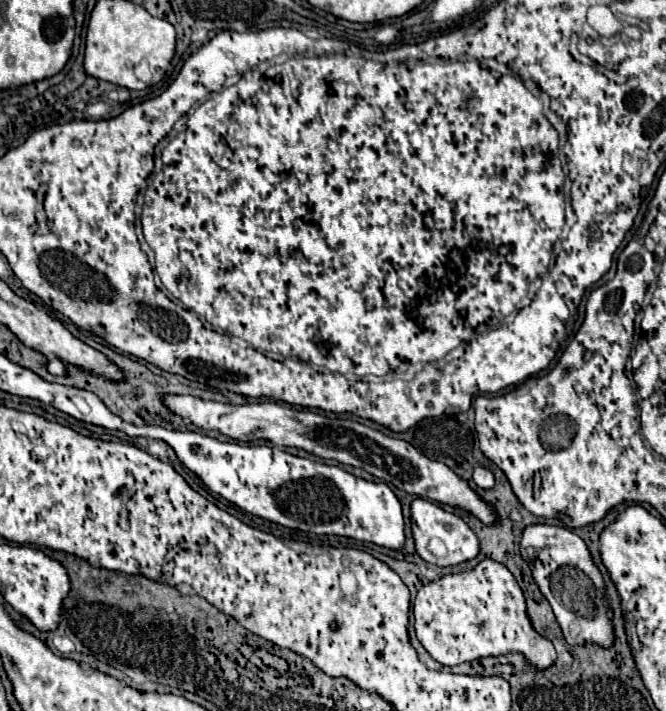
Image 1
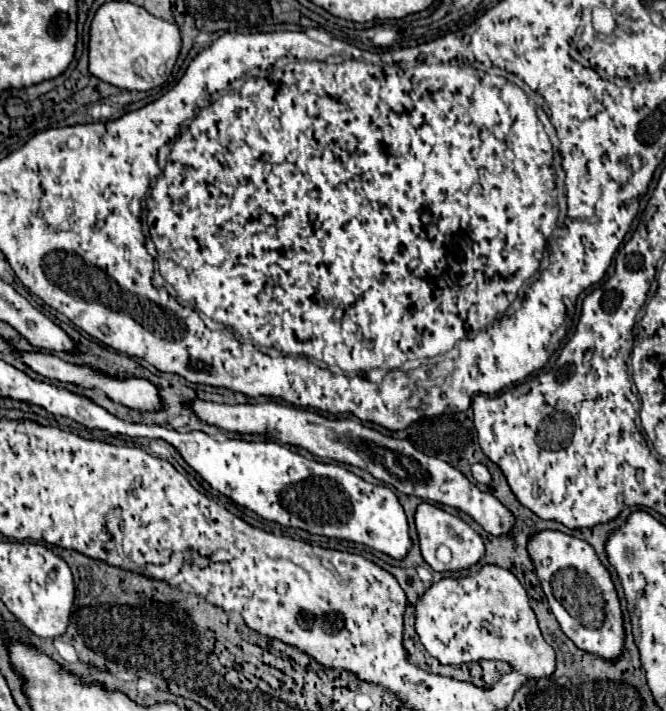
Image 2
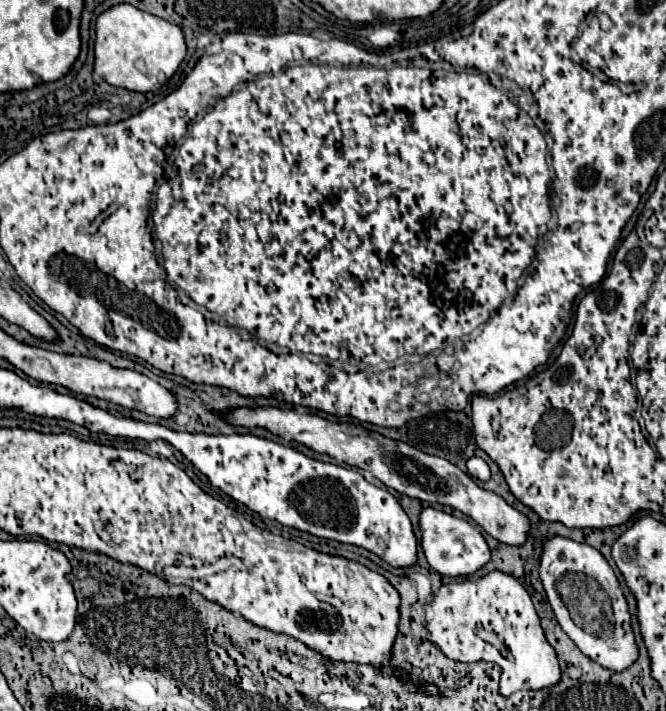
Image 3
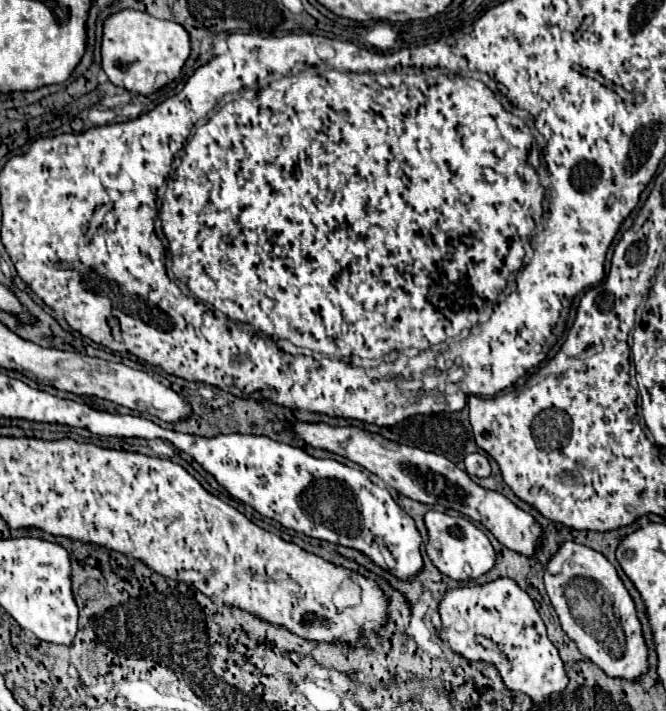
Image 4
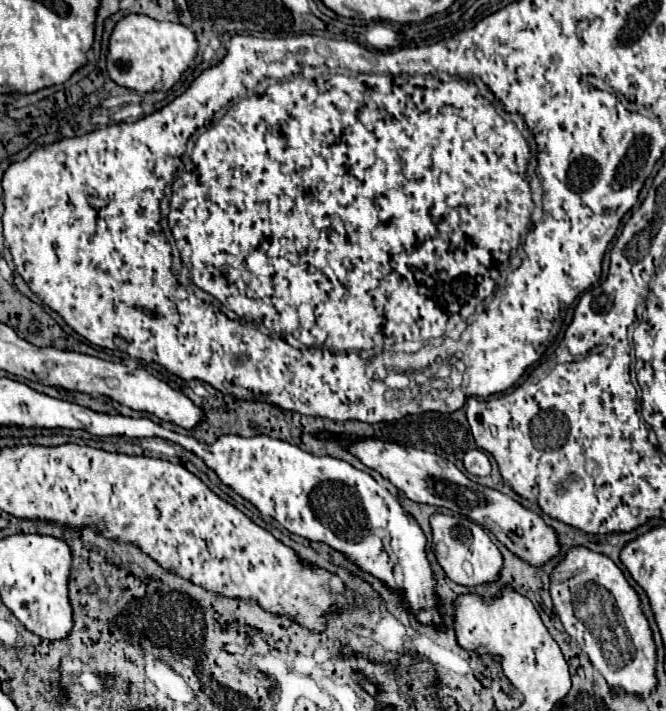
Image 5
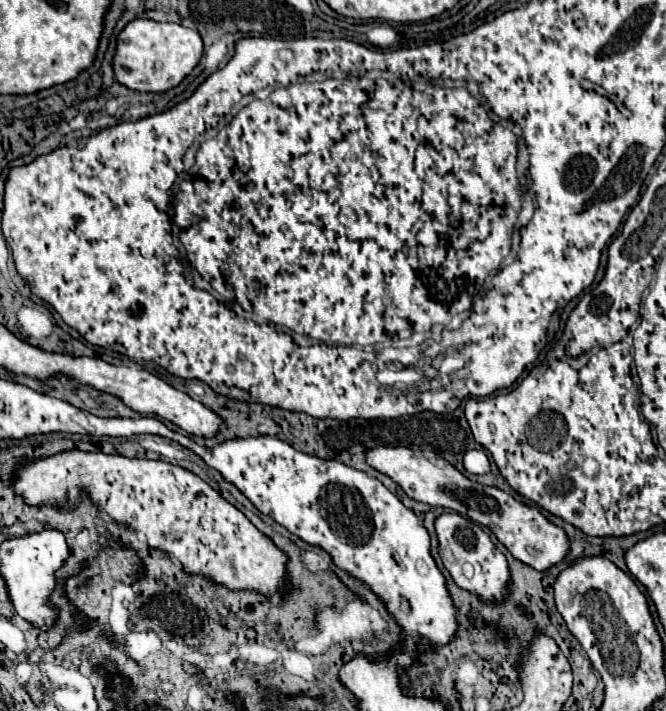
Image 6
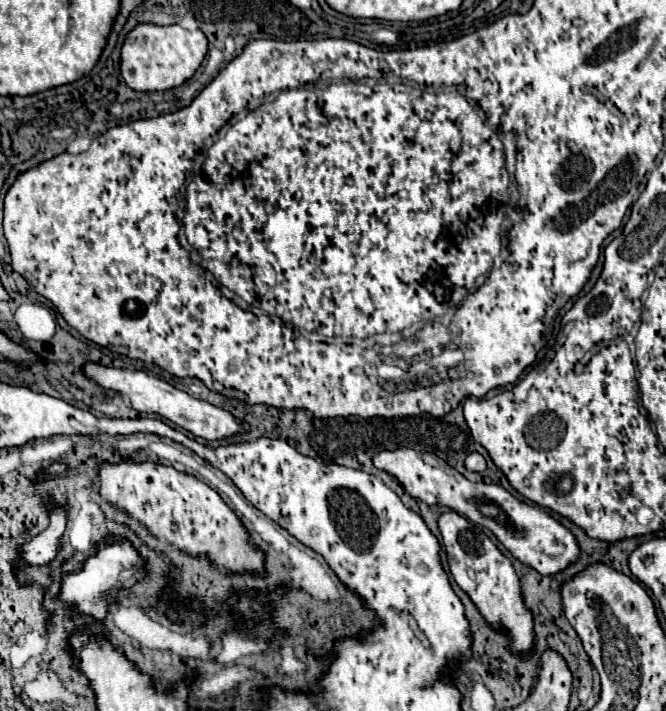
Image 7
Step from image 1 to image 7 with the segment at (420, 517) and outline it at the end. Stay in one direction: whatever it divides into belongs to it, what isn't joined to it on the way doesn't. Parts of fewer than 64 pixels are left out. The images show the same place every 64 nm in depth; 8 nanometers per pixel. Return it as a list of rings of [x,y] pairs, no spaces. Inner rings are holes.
[[[444,512],[438,518],[438,530],[442,534],[448,568],[456,584],[472,598],[492,628],[508,630],[514,652],[530,652],[534,640],[534,622],[532,614],[524,606],[520,582],[510,560],[496,548],[482,528],[456,512]]]

